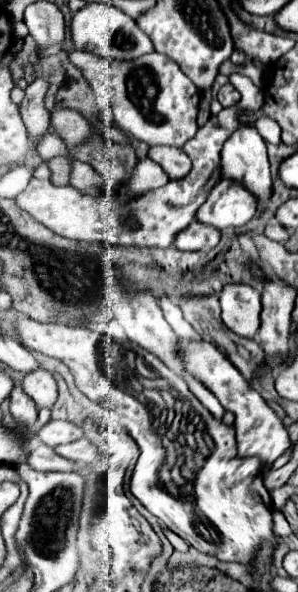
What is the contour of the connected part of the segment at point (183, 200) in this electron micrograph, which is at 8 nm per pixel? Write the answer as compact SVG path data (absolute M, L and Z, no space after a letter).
M230 74L230 84L234 88L240 88L242 100L232 106L224 108L220 114L210 116L208 122L196 132L192 140L184 144L184 152L192 158L192 170L188 176L180 180L170 180L166 186L150 190L142 198L134 198L126 206L114 206L110 208L100 198L86 196L78 192L72 186L56 186L50 180L32 177L30 184L24 192L18 194L16 204L32 214L38 222L48 226L52 232L72 238L72 240L84 240L84 242L108 242L108 244L138 244L138 246L158 246L166 248L172 246L174 238L190 226L190 222L196 220L196 212L206 202L206 192L214 188L222 180L220 170L220 152L222 144L228 140L228 136L240 128L240 122L236 120L238 110L260 110L264 104L264 94L258 86L252 84L252 80L244 74Z

